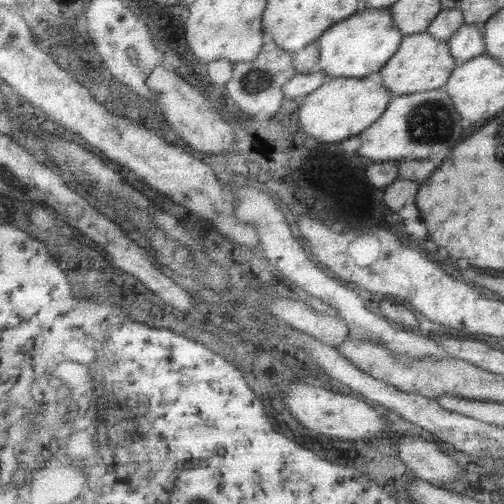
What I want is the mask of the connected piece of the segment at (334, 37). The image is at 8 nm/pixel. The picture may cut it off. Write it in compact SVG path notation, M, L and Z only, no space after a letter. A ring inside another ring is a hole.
M389 8L360 10L347 19L332 25L316 40L319 48L319 65L321 71L330 78L360 78L372 73L378 73L388 60L394 56L403 37L402 31L398 30L393 23Z

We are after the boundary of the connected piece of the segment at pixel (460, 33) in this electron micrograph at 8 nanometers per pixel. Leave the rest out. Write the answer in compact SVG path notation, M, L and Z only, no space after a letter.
M464 23L447 40L447 43L457 63L475 59L485 52L485 38L480 25Z

